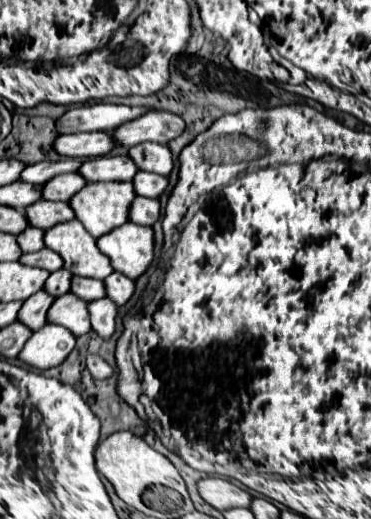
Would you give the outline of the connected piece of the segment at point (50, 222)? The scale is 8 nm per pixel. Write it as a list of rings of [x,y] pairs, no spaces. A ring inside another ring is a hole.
[[[37,201],[31,207],[27,207],[25,211],[27,211],[27,219],[31,221],[31,225],[39,227],[39,229],[47,229],[47,227],[53,227],[55,223],[75,219],[75,211],[71,211],[69,203]]]

